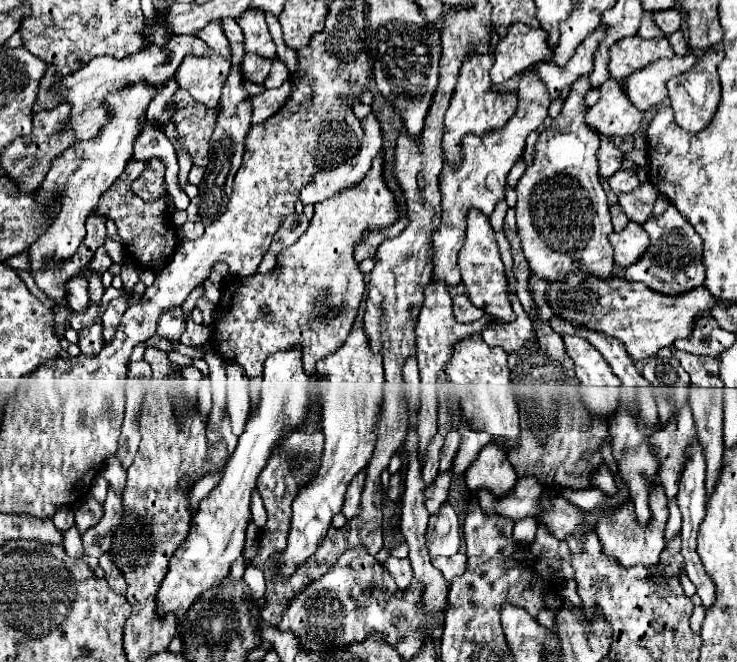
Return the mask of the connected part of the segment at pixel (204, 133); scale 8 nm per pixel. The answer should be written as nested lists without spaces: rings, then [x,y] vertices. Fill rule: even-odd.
[[[182,90],[172,96],[172,104],[176,106],[172,122],[178,128],[182,146],[192,154],[196,166],[206,166],[210,160],[210,136],[214,132],[218,108],[204,108],[204,104],[192,100],[192,96]]]

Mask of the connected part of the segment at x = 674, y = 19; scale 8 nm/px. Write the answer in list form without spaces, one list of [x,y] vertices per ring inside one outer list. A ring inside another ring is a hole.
[[[676,8],[656,10],[656,12],[652,12],[652,20],[654,20],[656,26],[662,28],[664,34],[672,34],[672,32],[680,30],[680,24],[682,24],[682,16]]]

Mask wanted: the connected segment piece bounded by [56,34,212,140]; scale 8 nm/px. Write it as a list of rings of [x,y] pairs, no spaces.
[[[172,34],[164,46],[144,46],[140,52],[116,60],[116,58],[94,58],[74,74],[66,76],[60,84],[56,84],[56,92],[64,96],[66,102],[72,104],[72,126],[76,128],[78,140],[90,140],[100,132],[104,124],[110,120],[110,108],[106,104],[106,96],[112,92],[120,92],[120,88],[130,88],[132,84],[144,82],[152,86],[162,86],[164,82],[172,80],[184,60],[184,56],[210,56],[212,48],[206,42],[198,40],[198,36],[180,36]]]

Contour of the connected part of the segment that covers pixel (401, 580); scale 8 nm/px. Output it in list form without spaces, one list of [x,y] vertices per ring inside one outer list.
[[[390,556],[384,566],[390,570],[394,582],[398,584],[400,590],[406,590],[412,582],[412,568],[410,568],[410,560],[408,558],[394,558]]]

